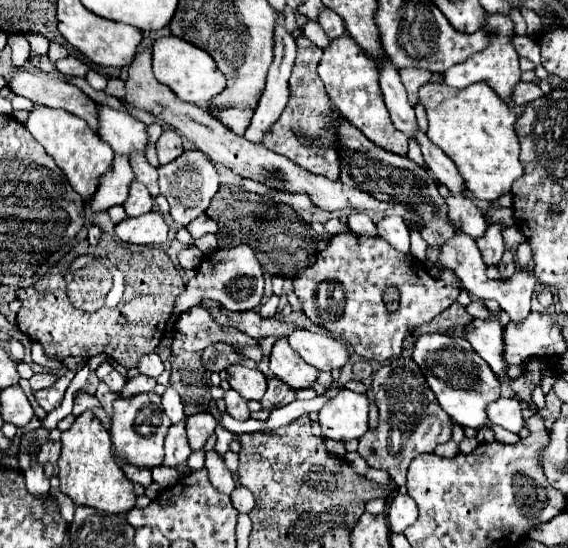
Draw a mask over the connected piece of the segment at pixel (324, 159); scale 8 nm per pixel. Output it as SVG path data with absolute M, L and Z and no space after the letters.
M296 35L298 55L296 63L290 75L290 103L276 121L276 125L270 129L270 133L264 137L264 145L272 149L274 153L286 155L300 167L308 169L314 175L324 175L332 181L338 179L340 167L338 167L338 153L334 149L334 143L330 141L328 133L324 131L326 125L326 113L334 109L330 103L330 97L324 91L324 83L320 81L316 67L322 57L322 49L318 49L312 41L308 41L302 35Z

